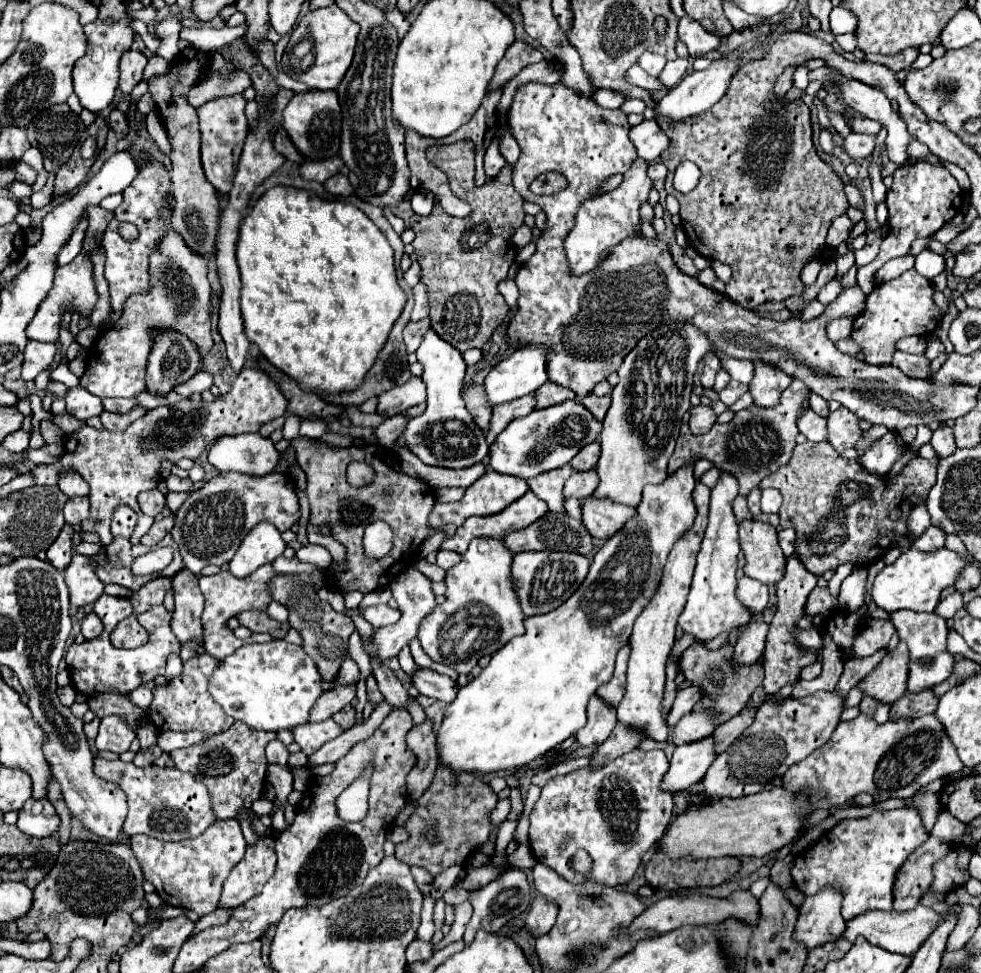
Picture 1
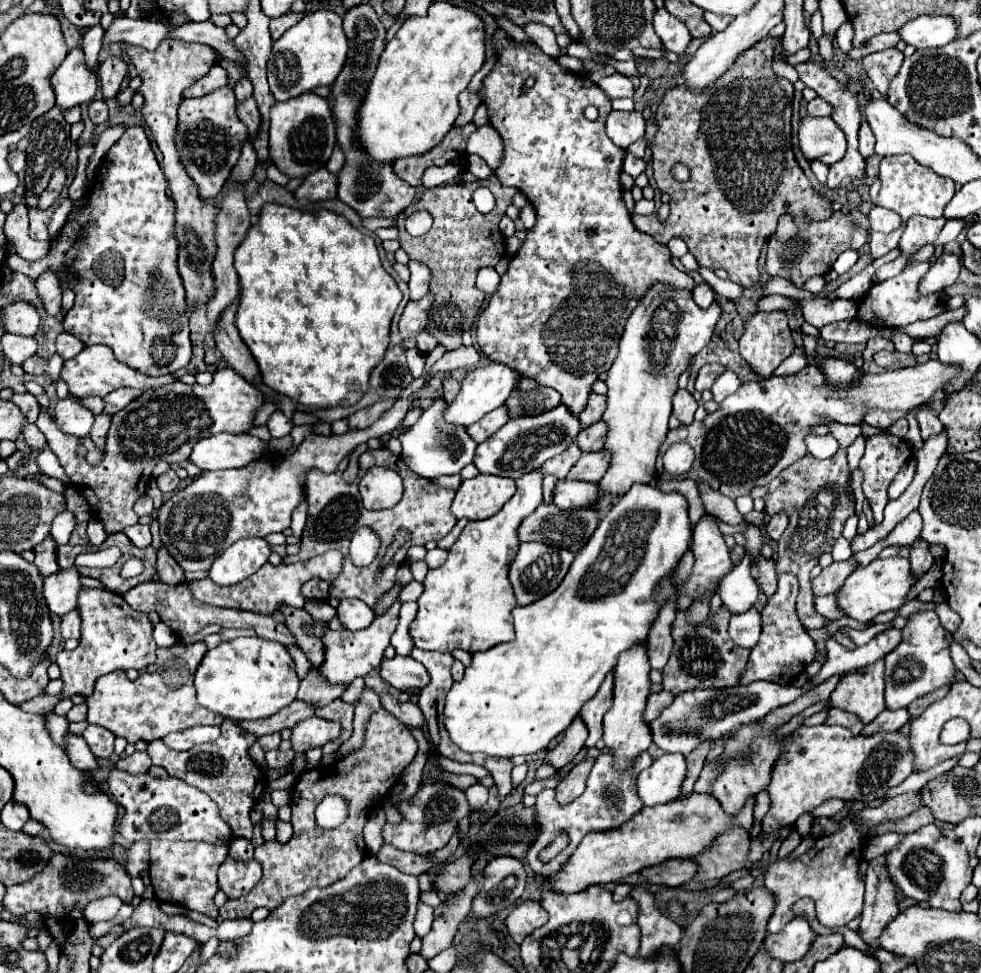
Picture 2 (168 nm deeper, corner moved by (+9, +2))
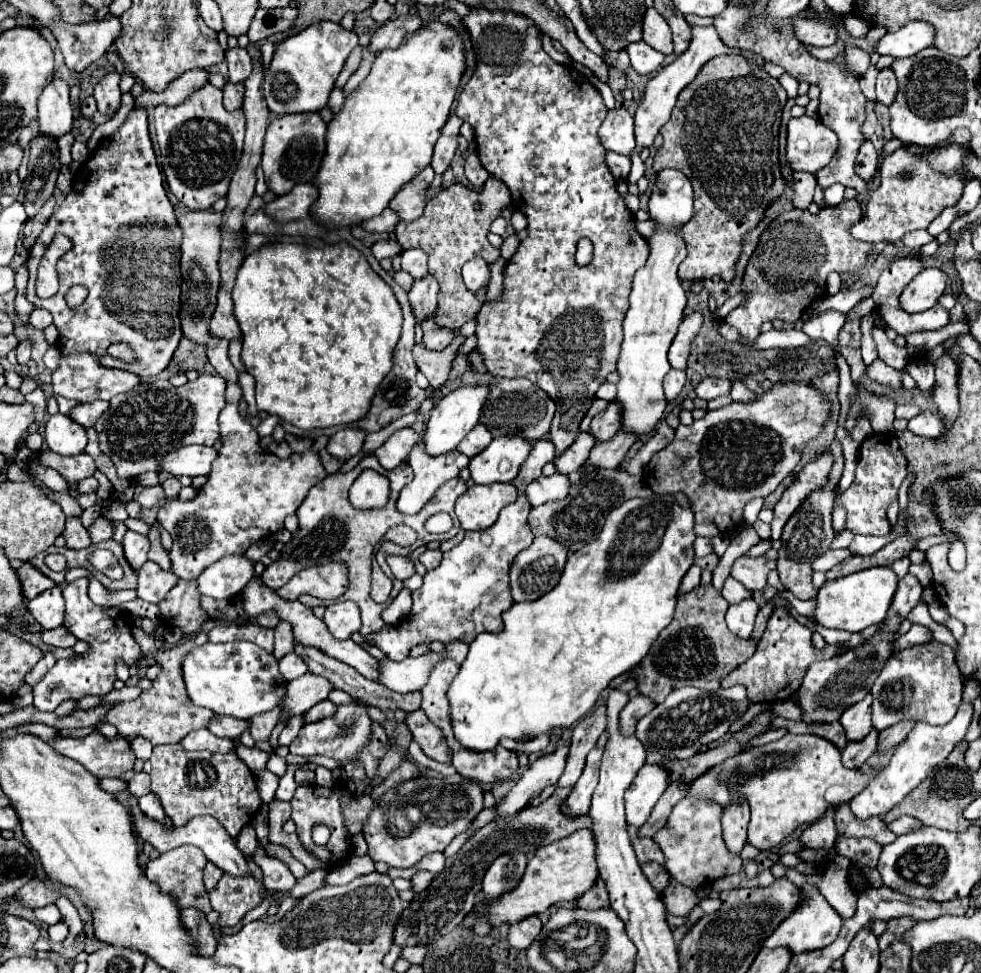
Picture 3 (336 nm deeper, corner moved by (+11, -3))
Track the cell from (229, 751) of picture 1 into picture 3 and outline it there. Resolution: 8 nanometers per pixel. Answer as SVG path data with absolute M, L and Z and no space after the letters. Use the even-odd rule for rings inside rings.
M154 746L152 752L152 792L158 794L164 812L172 818L174 826L186 824L194 816L210 814L214 816L232 838L252 822L262 800L256 788L256 778L252 770L238 758L236 748L228 754L212 752L186 752L182 746Z

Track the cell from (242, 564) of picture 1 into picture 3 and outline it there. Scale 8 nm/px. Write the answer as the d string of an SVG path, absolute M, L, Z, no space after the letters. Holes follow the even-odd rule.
M244 554L220 558L198 576L200 594L212 598L232 598L240 594L246 582L250 582L250 574L254 574L254 564L256 562L248 560Z

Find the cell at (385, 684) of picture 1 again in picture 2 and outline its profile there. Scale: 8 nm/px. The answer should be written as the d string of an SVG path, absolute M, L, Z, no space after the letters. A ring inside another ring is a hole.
M380 695L380 699L382 699L382 707L388 709L404 725L418 727L418 729L424 727L424 715L422 715L422 711L420 711L420 707L416 703L412 703L412 701L400 703L398 699L394 699L390 695Z

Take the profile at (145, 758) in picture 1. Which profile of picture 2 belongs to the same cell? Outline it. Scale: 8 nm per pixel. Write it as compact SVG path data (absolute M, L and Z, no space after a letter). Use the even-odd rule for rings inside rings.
M136 751L134 755L130 757L122 757L118 763L116 763L116 769L120 771L126 771L126 773L132 773L132 775L138 775L138 773L146 773L150 769L150 757L146 753L140 753Z

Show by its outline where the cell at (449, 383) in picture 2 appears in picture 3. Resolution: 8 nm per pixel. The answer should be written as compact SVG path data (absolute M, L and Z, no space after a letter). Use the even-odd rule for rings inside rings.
M456 336L452 340L452 344L446 350L442 350L442 352L426 350L424 344L416 344L414 346L414 360L416 360L418 368L422 370L422 374L428 378L432 390L438 390L440 386L446 384L448 372L452 368L452 360L454 360L456 350L458 350L458 346L462 342L464 342L464 338L462 336Z

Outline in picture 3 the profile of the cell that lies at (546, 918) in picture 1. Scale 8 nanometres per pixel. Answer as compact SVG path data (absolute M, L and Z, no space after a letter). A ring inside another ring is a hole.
M530 916L526 920L510 924L508 944L516 950L526 950L532 944L532 940L540 934L540 930L542 930L542 922L538 916Z

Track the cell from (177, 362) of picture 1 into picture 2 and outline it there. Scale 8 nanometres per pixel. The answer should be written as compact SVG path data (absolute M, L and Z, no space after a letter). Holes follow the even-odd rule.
M134 125L134 127L128 127L126 133L110 147L110 151L102 159L102 165L98 167L98 171L96 171L96 175L92 179L92 185L90 185L82 205L78 209L70 211L68 219L66 219L66 225L52 239L52 247L50 247L46 257L42 261L28 263L28 261L20 259L18 255L12 255L12 257L8 257L8 267L12 271L24 273L34 281L48 269L58 277L62 275L62 271L66 271L68 285L76 293L76 301L74 301L74 307L64 317L64 331L78 337L84 345L96 345L96 343L106 345L106 347L110 347L114 351L118 361L134 367L140 373L158 377L158 375L176 373L178 369L186 367L188 361L190 361L190 353L192 353L192 343L190 343L190 337L188 337L190 331L188 331L188 313L186 313L186 301L184 301L184 285L182 285L182 279L180 279L180 273L178 273L178 267L176 267L176 259L178 259L178 241L176 241L176 233L174 233L174 201L170 199L170 195L166 191L166 177L164 177L164 173L162 173L162 169L160 169L160 165L156 161L156 155L154 155L154 151L150 147L150 141L148 141L144 129L140 125Z

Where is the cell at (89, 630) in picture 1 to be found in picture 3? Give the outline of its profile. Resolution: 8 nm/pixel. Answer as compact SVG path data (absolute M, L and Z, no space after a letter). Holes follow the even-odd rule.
M62 624L62 626L54 628L54 630L44 630L44 632L42 632L42 640L44 640L46 644L50 644L50 646L72 648L78 638L76 638L74 634L70 634L70 632L66 630L66 626Z

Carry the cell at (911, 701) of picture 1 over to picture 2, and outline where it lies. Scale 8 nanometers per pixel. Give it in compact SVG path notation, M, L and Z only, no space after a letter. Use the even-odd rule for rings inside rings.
M884 709L874 721L872 725L866 725L862 735L874 735L878 731L898 731L904 723L908 723L910 717L908 717L908 711L906 709L896 709L896 711L890 711L890 709Z

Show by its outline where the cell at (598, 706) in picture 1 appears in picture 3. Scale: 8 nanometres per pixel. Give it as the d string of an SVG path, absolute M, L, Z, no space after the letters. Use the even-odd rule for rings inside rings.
M560 746L556 752L548 756L540 756L514 784L508 796L498 804L498 814L516 814L528 806L532 798L536 798L546 786L556 784L566 768L566 754L570 746Z

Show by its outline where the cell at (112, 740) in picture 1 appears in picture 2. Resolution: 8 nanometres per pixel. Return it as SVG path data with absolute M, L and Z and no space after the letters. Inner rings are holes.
M88 725L86 731L82 733L82 737L86 739L90 751L98 759L108 759L114 753L114 733L110 733L108 729L104 729L100 725Z

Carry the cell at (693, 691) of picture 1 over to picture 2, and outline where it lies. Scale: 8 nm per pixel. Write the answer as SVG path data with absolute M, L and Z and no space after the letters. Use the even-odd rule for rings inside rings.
M660 691L660 693L652 693L652 695L648 695L646 709L644 709L644 721L648 723L648 721L656 719L656 717L660 715L660 711L664 711L672 701L674 701L674 695L672 695L672 693L664 693L664 691Z

